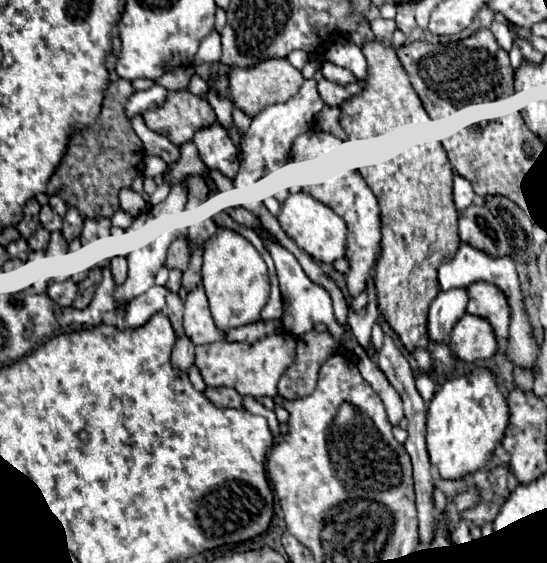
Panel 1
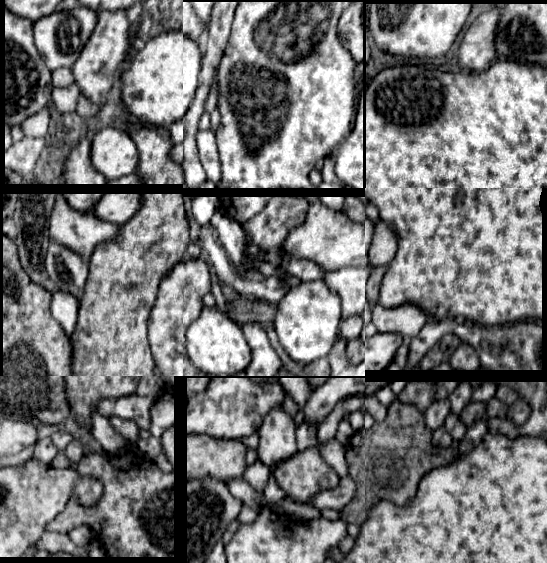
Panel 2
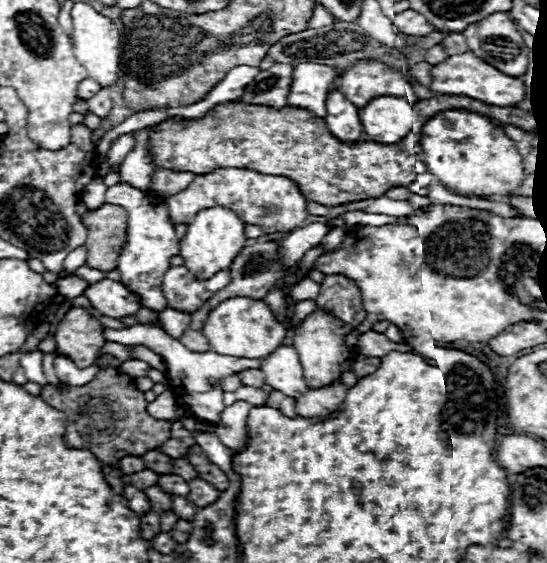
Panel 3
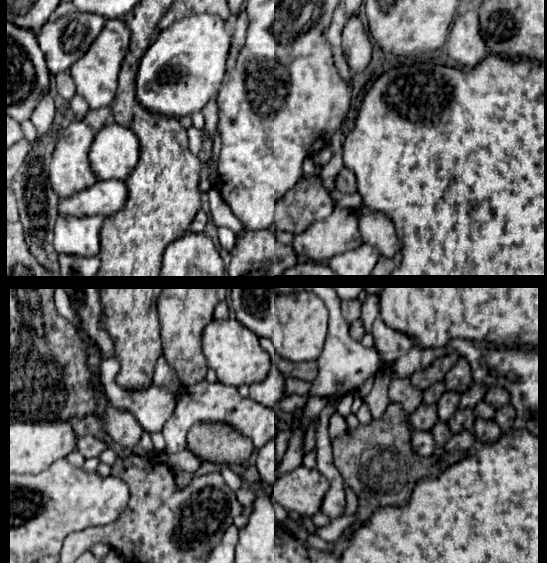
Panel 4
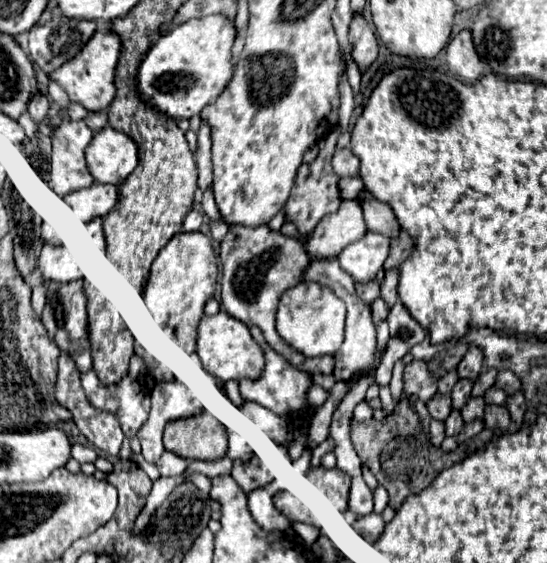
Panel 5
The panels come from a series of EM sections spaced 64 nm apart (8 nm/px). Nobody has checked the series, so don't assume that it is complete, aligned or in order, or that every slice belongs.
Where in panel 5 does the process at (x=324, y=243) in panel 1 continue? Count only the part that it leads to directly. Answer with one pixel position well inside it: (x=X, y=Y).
(x=224, y=344)

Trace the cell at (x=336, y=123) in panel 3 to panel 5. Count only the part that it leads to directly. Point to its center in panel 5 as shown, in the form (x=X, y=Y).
(x=96, y=202)

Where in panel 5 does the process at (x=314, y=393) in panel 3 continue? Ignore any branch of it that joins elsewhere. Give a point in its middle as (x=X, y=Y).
(x=381, y=219)

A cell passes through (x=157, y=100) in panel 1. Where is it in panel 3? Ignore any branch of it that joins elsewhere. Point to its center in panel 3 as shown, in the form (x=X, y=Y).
(x=66, y=373)

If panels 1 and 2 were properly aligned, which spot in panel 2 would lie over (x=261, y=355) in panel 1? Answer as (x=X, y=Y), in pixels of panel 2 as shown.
(x=312, y=242)

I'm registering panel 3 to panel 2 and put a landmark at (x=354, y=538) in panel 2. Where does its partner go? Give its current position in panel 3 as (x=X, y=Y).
(x=26, y=384)

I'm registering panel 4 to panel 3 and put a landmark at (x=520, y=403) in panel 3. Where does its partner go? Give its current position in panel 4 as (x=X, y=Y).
(x=418, y=36)

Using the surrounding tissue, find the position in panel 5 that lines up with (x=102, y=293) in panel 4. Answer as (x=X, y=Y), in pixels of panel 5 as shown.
(x=79, y=300)

